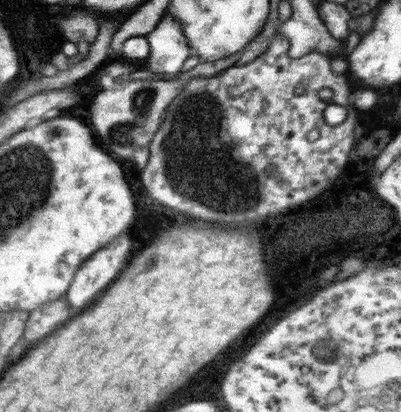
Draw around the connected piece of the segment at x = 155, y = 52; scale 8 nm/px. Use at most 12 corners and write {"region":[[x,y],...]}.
{"region":[[163,16],[147,34],[145,69],[157,80],[184,78],[193,52],[181,24]]}

